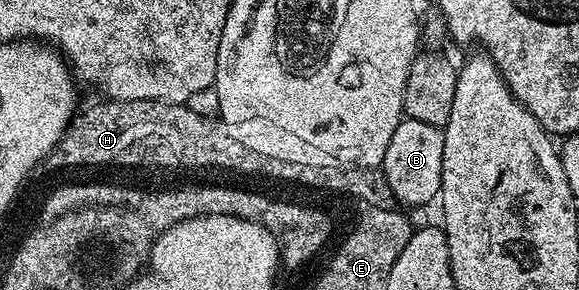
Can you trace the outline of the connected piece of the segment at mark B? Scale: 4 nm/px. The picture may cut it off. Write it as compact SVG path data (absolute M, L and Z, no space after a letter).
M414 118L401 119L398 123L398 131L394 131L390 139L390 147L386 147L382 172L389 184L391 196L401 201L404 205L424 205L427 201L435 202L440 195L442 183L442 147L444 146L444 134L438 126L430 123L422 123Z

